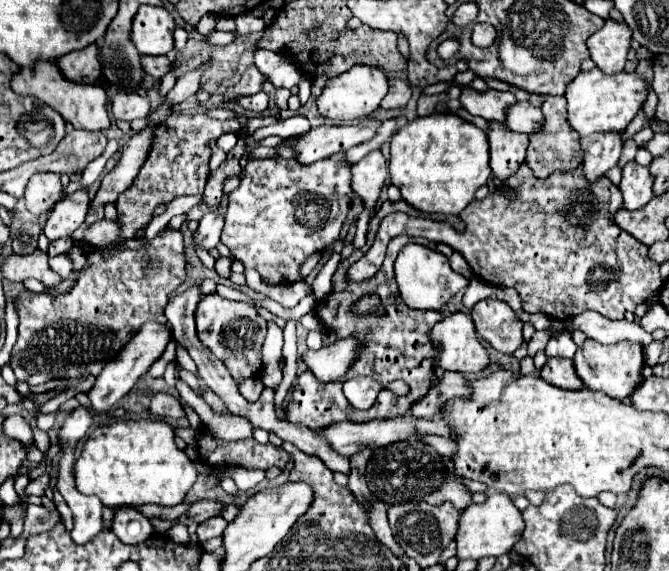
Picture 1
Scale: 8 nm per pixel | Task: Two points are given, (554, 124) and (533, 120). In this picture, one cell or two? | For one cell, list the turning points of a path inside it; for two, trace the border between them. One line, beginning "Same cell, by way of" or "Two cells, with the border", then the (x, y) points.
Two cells, with the border (529, 137), (533, 135), (533, 133), (535, 132), (542, 131), (542, 126), (545, 118), (541, 108)

